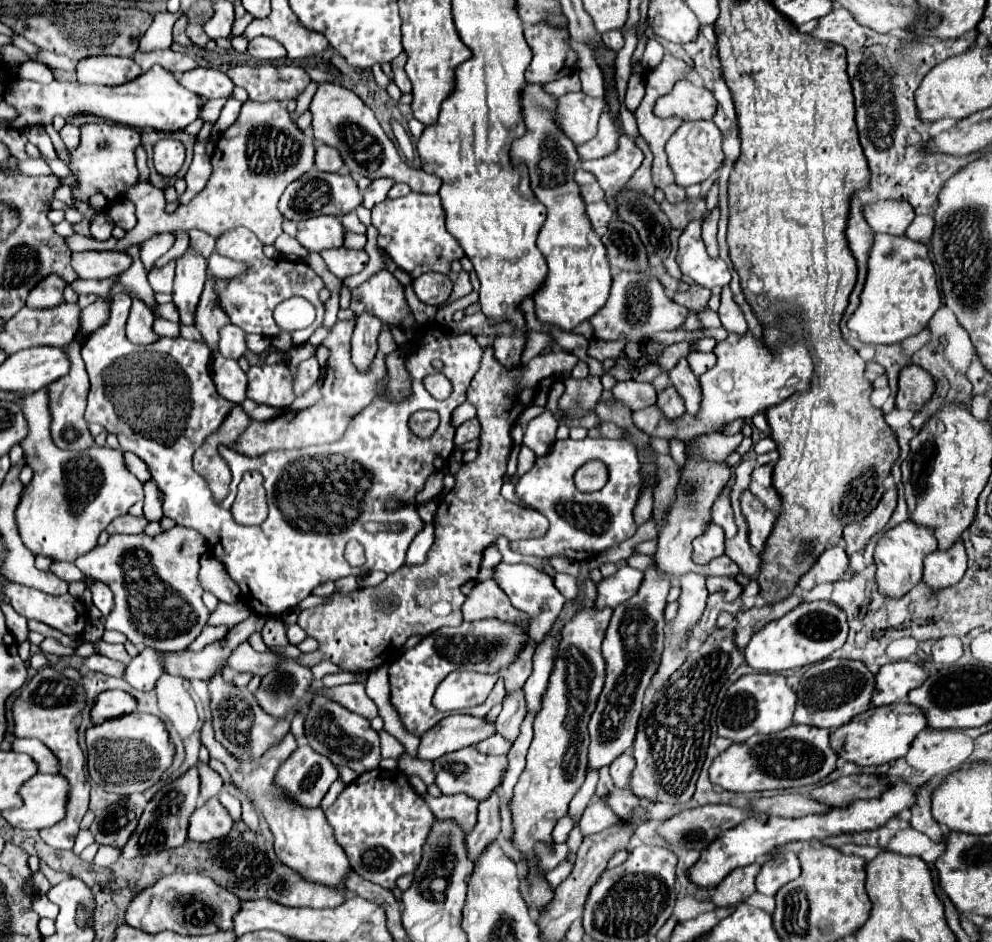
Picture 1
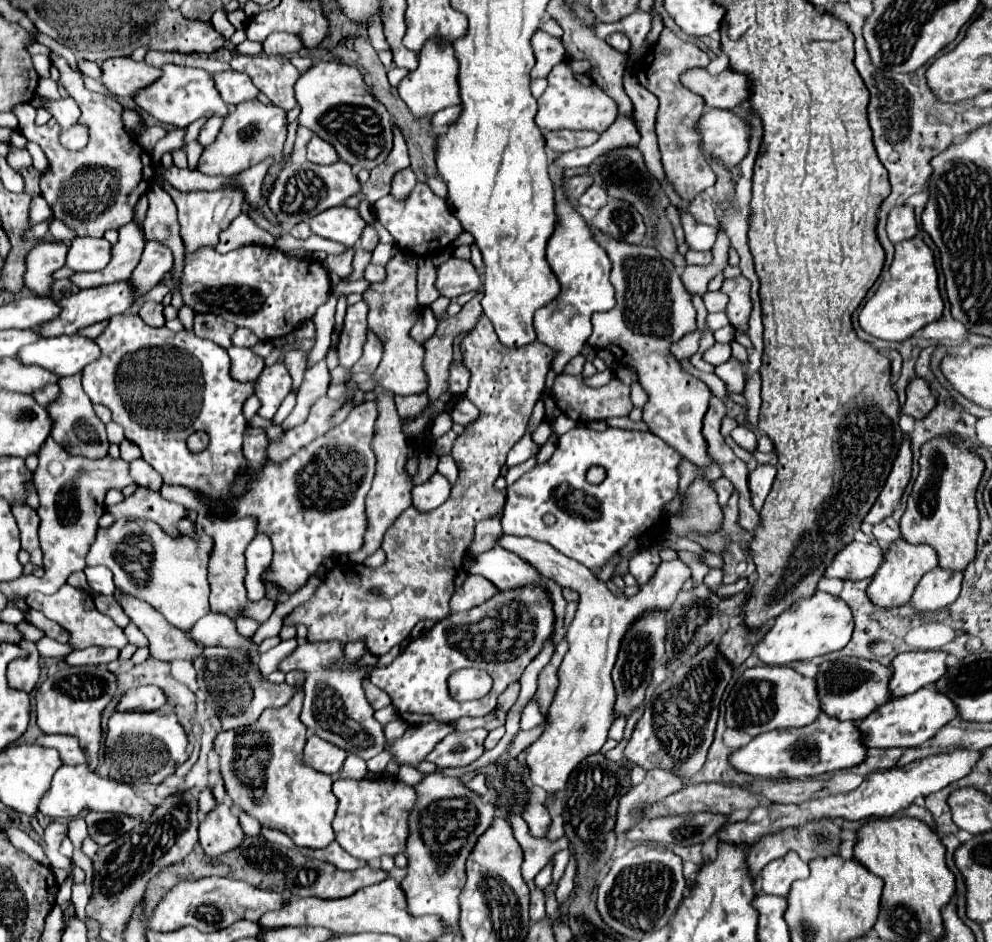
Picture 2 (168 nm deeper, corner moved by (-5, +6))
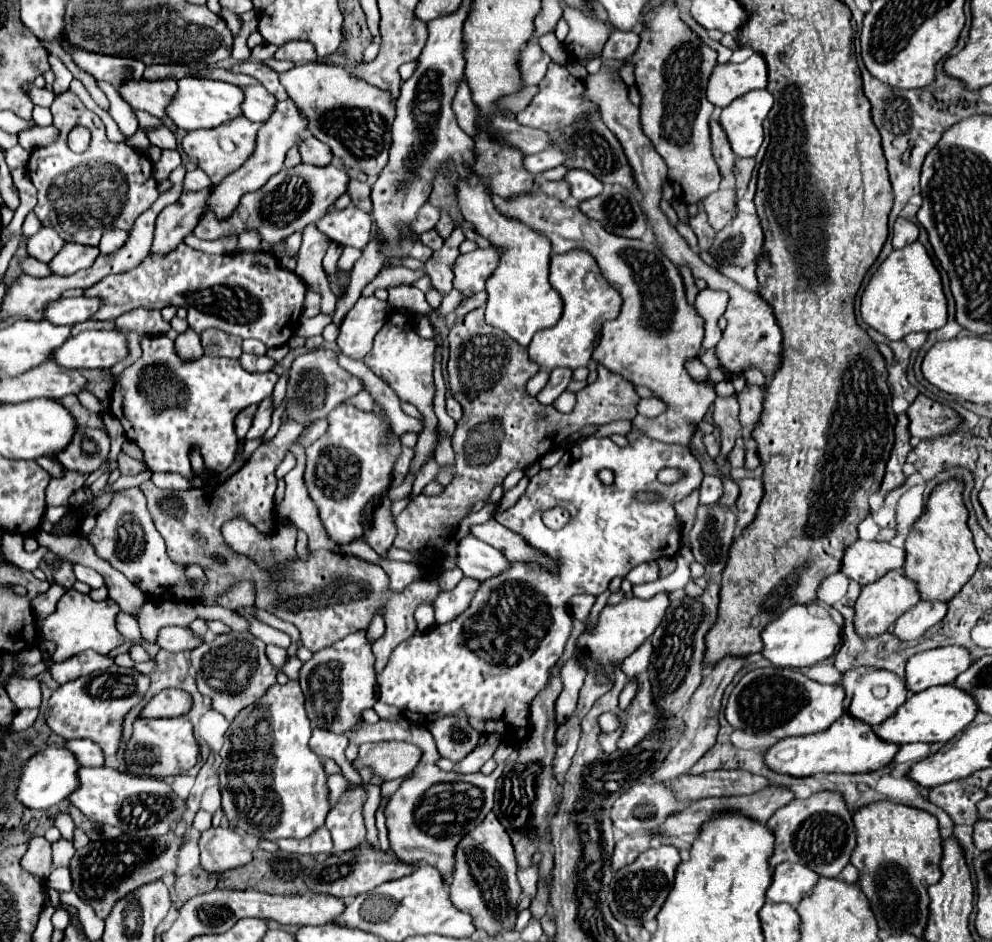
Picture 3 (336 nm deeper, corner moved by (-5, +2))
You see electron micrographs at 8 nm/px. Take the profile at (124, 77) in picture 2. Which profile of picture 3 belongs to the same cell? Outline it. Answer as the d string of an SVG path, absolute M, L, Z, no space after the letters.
M130 79L128 83L122 83L118 87L120 97L132 107L140 111L148 111L150 115L162 119L166 113L166 103L174 97L176 81L174 79L162 79L162 81L146 81L146 79Z

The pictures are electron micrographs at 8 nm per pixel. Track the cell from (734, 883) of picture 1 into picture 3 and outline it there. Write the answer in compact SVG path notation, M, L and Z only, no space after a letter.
M814 793L810 799L794 799L778 809L766 823L774 835L774 853L768 859L770 869L782 861L804 863L822 877L836 877L848 863L856 845L852 815L844 807L840 793Z

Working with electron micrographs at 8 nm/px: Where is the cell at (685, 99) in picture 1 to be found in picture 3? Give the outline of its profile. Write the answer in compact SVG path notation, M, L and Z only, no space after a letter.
M754 53L744 63L716 65L706 87L706 97L716 107L726 107L748 91L766 89L766 63L762 55Z

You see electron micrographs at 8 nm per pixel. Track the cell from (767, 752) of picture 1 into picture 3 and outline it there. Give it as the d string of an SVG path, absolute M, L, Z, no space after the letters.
M842 715L826 731L780 739L766 751L764 763L768 769L792 777L810 777L816 773L868 773L886 767L894 759L898 747L900 745L894 743L882 743L870 725Z

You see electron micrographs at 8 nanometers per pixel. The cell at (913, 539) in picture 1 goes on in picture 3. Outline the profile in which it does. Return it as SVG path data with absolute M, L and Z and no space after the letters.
M890 571L886 573L882 579L866 585L856 601L856 631L858 635L866 635L866 637L874 637L884 633L906 609L910 609L914 603L918 603L918 583L914 583L912 579L908 579L902 571Z

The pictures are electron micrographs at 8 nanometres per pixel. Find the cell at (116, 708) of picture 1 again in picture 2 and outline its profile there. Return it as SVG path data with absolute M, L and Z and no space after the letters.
M154 685L130 689L118 703L118 711L156 711L166 705L166 693Z

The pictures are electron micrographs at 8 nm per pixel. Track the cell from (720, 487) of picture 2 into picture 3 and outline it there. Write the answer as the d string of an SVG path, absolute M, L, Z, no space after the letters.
M706 475L704 481L702 481L702 485L700 485L700 505L712 505L722 495L724 495L722 481L718 477L708 477Z

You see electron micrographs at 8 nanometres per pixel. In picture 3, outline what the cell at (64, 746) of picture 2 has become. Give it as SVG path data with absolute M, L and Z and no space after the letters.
M70 739L66 741L66 749L76 757L76 761L82 767L100 767L104 765L102 751L96 743L90 743L88 739Z

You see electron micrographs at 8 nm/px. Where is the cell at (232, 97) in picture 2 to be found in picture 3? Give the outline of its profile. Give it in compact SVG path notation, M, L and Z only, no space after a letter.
M248 85L248 87L240 87L244 93L242 99L242 113L250 119L250 121L268 121L276 99L262 87L262 85Z

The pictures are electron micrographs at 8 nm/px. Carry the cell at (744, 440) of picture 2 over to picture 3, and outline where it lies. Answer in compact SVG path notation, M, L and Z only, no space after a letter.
M738 437L736 439L736 447L732 449L732 453L728 455L728 461L732 463L732 467L742 467L744 465L744 457L746 457L746 447L744 447L744 439Z

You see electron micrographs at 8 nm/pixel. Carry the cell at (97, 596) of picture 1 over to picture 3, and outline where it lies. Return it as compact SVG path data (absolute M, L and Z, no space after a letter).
M76 565L76 567L74 567L74 575L76 575L78 581L90 585L90 589L100 589L100 587L104 587L104 579L102 579L102 575L100 575L98 571L90 569L90 567Z

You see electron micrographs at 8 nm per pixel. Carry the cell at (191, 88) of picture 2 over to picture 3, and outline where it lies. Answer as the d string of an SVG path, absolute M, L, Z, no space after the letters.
M184 77L178 81L178 91L172 103L166 107L166 115L174 121L178 129L184 129L184 131L210 129L210 127L218 127L224 121L238 117L240 103L242 103L242 91L236 85L224 83L224 81L198 79L198 77Z

